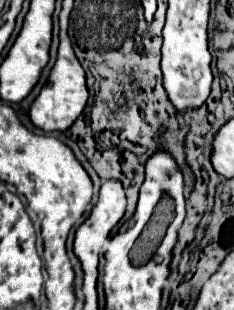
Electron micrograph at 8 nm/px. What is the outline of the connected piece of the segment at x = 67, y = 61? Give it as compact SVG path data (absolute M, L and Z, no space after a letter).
M63 26L61 28L61 44L59 44L59 52L57 52L57 62L55 62L51 74L49 74L47 84L41 88L39 96L31 104L31 110L29 110L31 122L45 132L55 132L55 130L65 132L77 120L77 116L83 112L83 108L87 104L87 98L89 98L89 90L87 90L85 70L81 68L75 52L71 48L71 42L67 40L67 28Z

